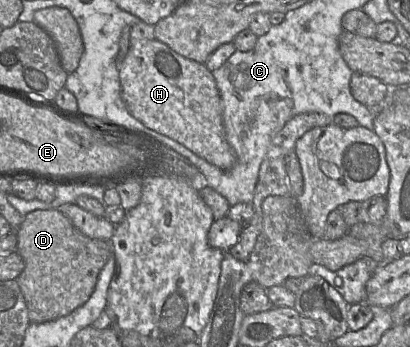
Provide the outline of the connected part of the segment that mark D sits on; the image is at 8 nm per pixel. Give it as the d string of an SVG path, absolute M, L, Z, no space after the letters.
M58 209L28 213L16 231L17 252L24 261L24 269L16 280L30 323L44 323L65 316L90 298L100 271L113 253L111 240L84 235Z

